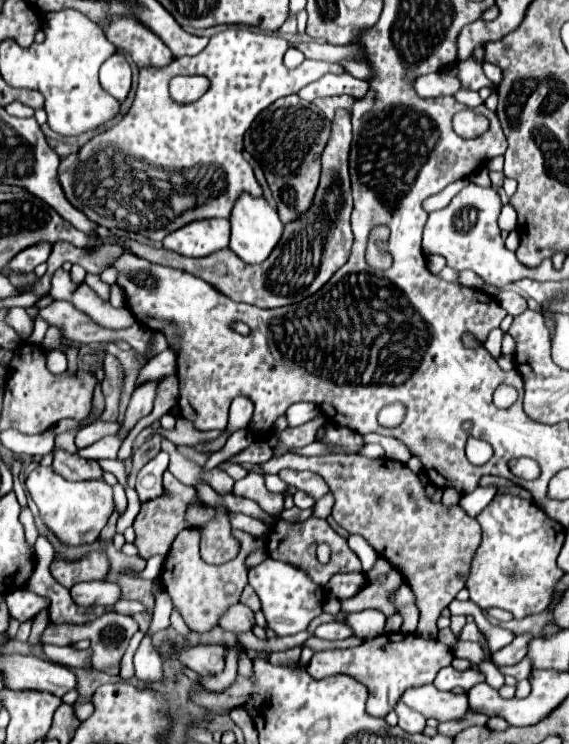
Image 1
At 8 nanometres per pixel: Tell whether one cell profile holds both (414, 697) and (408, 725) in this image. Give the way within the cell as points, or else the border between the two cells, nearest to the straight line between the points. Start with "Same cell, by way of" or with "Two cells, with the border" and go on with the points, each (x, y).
Two cells, with the border (398, 703), (408, 706), (419, 714), (423, 714), (426, 719)

